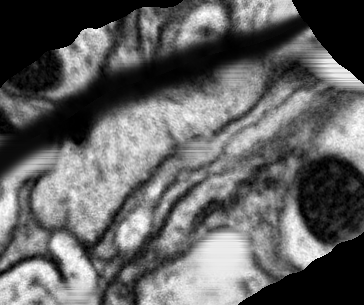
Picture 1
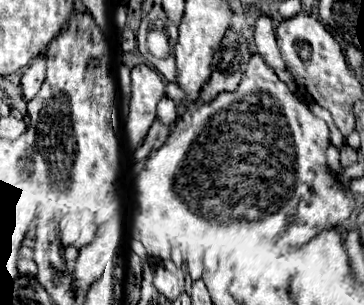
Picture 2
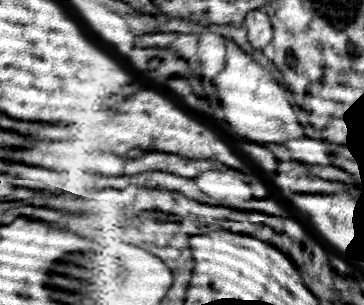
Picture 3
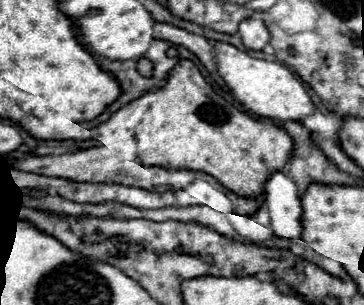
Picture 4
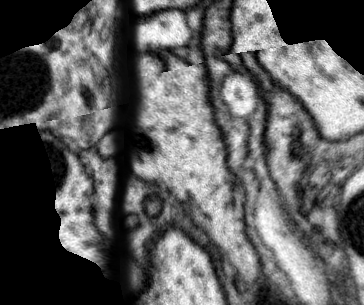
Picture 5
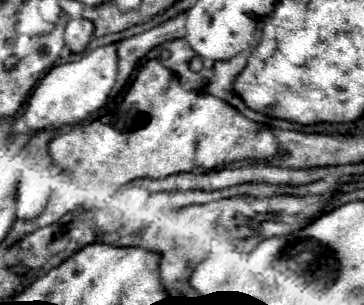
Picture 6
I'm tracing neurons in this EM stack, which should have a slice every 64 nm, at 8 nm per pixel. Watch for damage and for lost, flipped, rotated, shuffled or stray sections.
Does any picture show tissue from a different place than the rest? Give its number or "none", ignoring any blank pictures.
2

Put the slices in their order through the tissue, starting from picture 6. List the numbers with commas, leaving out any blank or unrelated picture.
6, 4, 3, 1, 5

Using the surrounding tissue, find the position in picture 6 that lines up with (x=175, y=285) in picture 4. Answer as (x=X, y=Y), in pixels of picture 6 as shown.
(x=173, y=253)

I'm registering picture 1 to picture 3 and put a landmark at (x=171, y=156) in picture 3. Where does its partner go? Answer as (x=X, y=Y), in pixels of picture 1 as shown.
(x=160, y=166)

